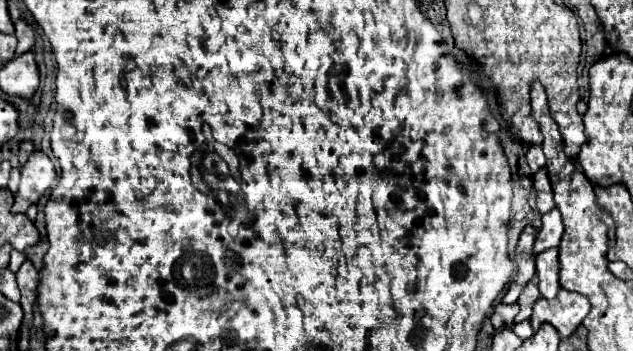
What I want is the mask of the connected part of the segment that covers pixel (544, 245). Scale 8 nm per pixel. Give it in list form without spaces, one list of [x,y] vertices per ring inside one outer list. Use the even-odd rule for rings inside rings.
[[[554,208],[552,212],[542,216],[542,228],[536,234],[532,254],[540,254],[540,252],[544,252],[548,248],[558,248],[562,232],[564,232],[564,226],[562,226],[562,220],[560,220],[560,212]]]

